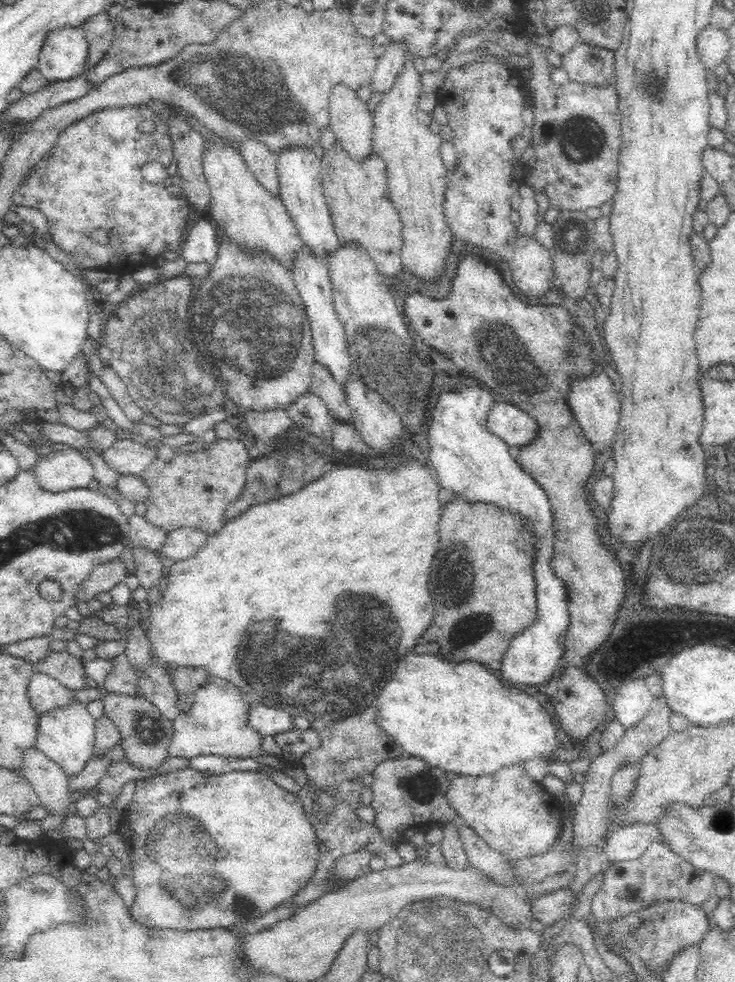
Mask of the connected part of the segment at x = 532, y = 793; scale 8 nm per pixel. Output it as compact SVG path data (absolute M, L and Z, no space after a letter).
M521 763L506 764L506 766L500 766L496 772L482 774L482 776L457 775L451 779L447 799L462 821L475 828L475 831L484 838L487 844L502 854L508 862L545 855L560 838L566 818L560 800L548 792L541 785L541 781L534 781Z

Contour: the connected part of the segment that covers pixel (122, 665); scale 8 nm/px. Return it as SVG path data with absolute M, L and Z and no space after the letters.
M124 652L119 654L113 661L111 673L105 676L104 687L109 693L130 694L130 696L140 695L142 697L143 694L138 692L140 687L134 670L126 654Z

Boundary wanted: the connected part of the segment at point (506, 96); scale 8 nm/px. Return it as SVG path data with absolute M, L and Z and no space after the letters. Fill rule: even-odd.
M485 43L473 52L473 62L448 68L442 86L436 91L437 104L445 111L455 148L454 168L448 171L445 215L455 240L496 254L508 263L512 280L524 296L542 298L550 292L556 278L551 251L542 248L534 237L518 235L510 219L510 200L518 186L513 175L518 157L510 142L524 129L521 117L525 92L519 81L510 78L512 65L498 54L490 54ZM478 52L482 54L480 60Z

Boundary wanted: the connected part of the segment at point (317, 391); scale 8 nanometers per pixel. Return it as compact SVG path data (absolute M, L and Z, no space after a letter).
M314 363L309 392L317 396L328 407L329 416L336 422L352 425L352 411L347 405L347 396L344 389L332 379L332 375L324 370L320 364Z

